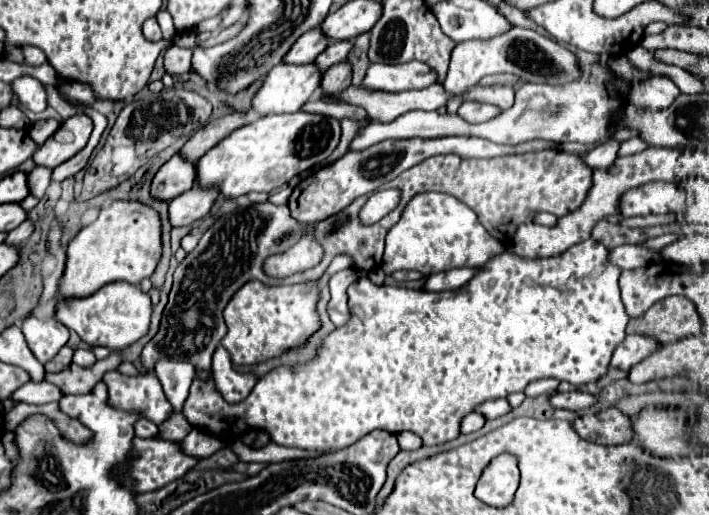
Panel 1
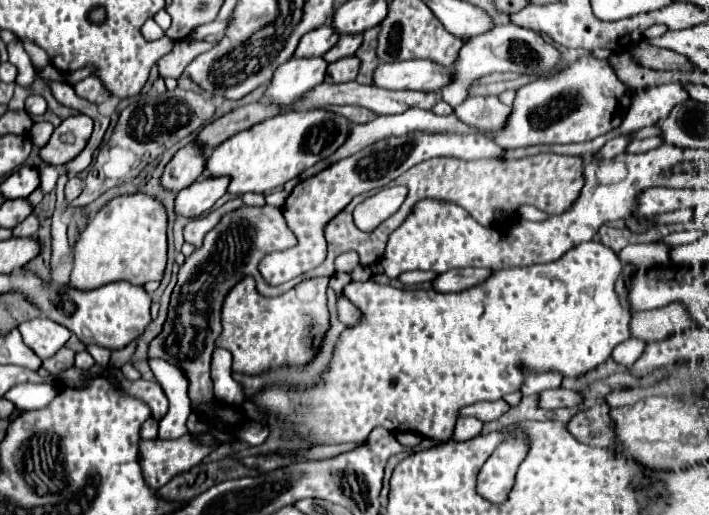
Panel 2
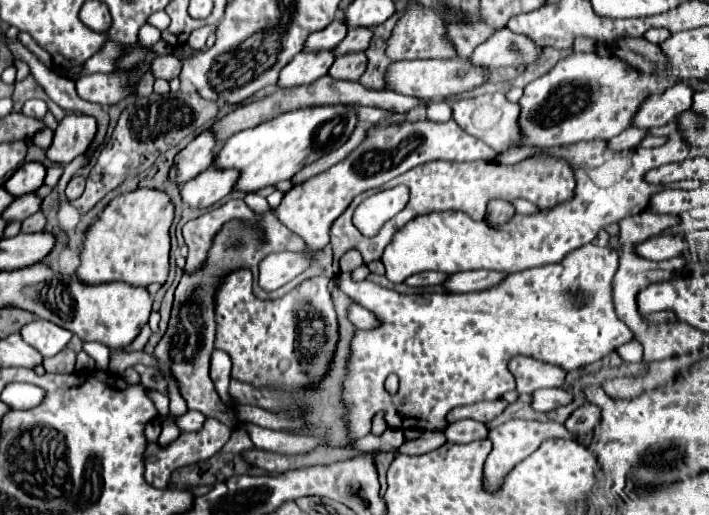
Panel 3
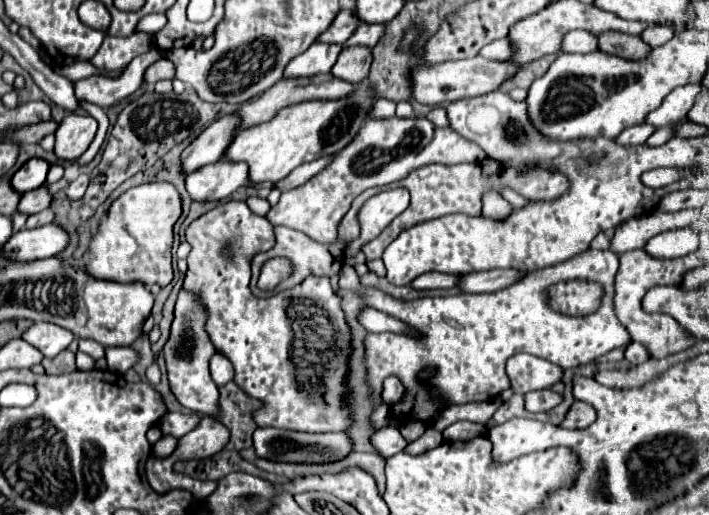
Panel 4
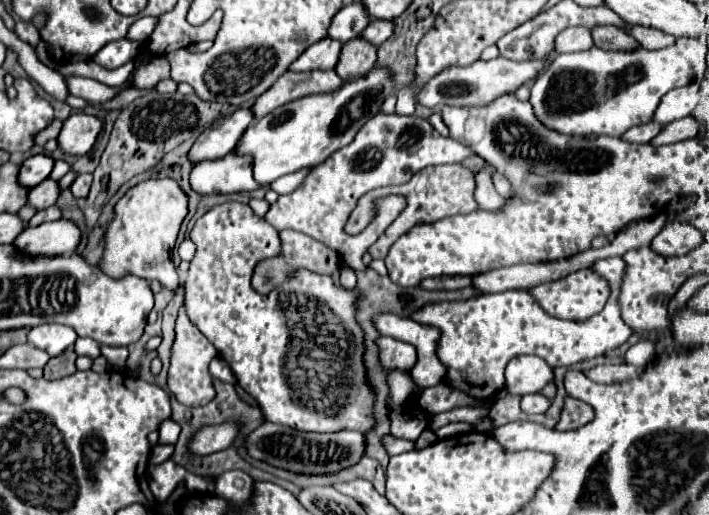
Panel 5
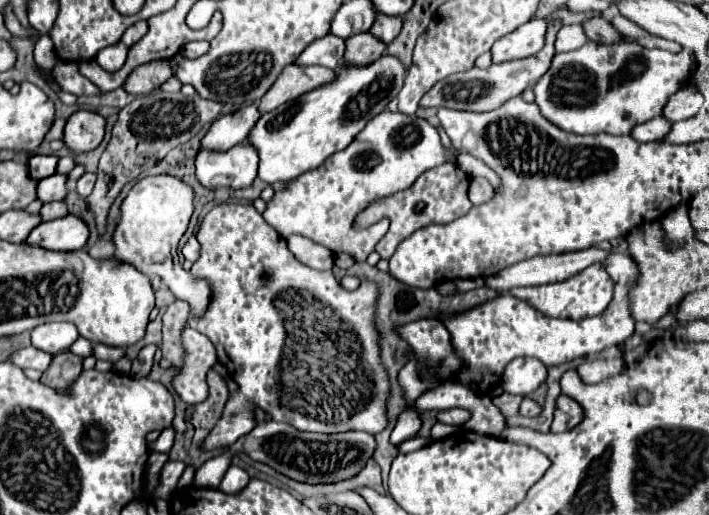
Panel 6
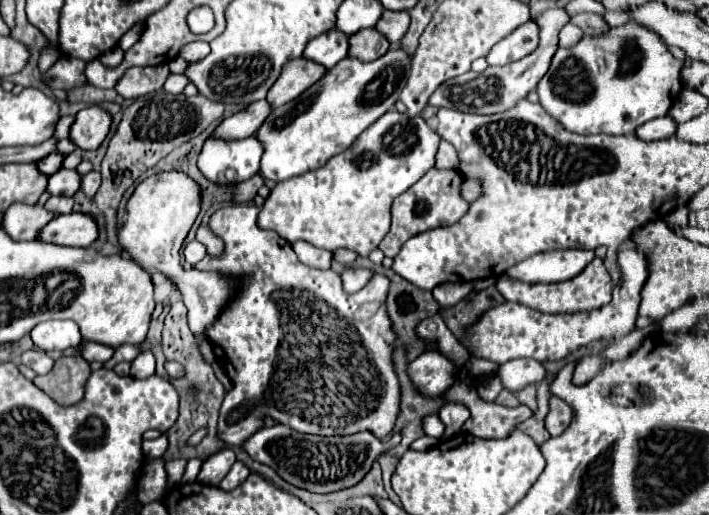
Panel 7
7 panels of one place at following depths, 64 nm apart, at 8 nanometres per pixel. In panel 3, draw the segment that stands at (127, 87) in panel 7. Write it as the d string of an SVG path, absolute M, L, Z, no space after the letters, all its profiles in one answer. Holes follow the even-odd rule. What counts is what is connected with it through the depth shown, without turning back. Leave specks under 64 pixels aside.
M168 54L168 56L158 56L156 60L154 60L154 64L152 64L152 74L154 74L154 78L164 78L164 80L172 80L172 78L176 78L178 76L178 72L180 72L180 60L176 58L176 56L172 56L172 54Z

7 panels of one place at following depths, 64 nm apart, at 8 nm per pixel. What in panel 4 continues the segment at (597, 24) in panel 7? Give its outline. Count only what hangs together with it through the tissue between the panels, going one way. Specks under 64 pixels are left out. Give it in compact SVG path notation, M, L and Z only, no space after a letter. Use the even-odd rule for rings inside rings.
M614 30L602 32L598 36L598 48L608 54L618 54L622 58L642 58L642 56L648 56L648 52L652 50L638 36L630 36Z

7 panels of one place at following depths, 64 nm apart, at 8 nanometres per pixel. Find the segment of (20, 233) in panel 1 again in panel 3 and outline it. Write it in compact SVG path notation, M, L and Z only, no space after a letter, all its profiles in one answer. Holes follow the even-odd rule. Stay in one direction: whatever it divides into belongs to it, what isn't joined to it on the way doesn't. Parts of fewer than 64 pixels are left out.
M36 212L34 216L28 216L22 224L22 232L40 232L46 226L46 216L42 212Z

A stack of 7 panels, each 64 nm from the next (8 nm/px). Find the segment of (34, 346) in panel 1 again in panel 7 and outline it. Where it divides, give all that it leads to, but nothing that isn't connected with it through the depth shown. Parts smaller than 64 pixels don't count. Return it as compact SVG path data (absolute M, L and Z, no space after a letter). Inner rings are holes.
M48 320L40 322L30 332L32 342L44 352L64 352L82 342L78 324L72 320Z

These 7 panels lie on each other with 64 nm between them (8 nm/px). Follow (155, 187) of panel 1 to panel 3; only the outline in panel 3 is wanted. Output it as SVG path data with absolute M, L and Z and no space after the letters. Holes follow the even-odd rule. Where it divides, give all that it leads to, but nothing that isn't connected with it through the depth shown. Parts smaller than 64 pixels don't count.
M204 130L202 134L198 134L184 150L178 152L170 170L170 180L184 184L184 180L192 180L194 176L198 176L198 172L204 172L214 162L216 146L218 140L214 132Z

